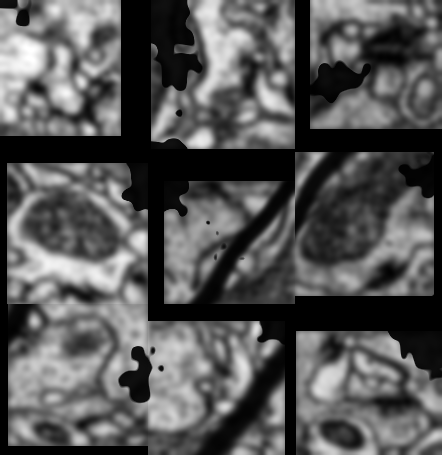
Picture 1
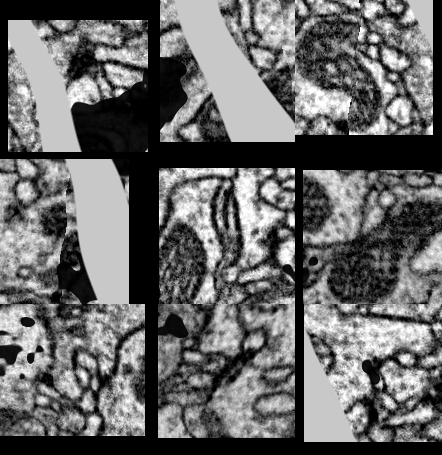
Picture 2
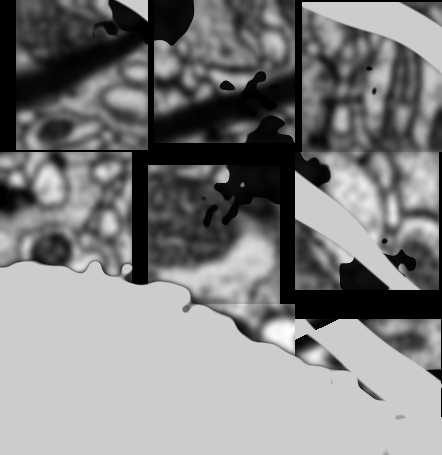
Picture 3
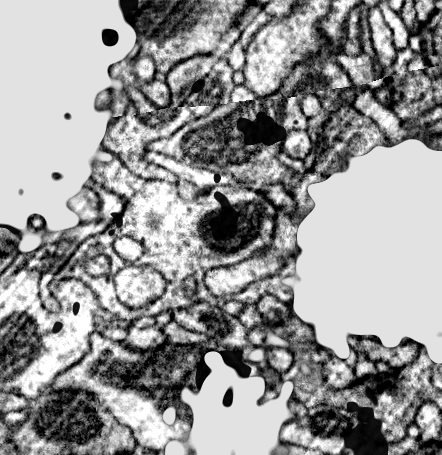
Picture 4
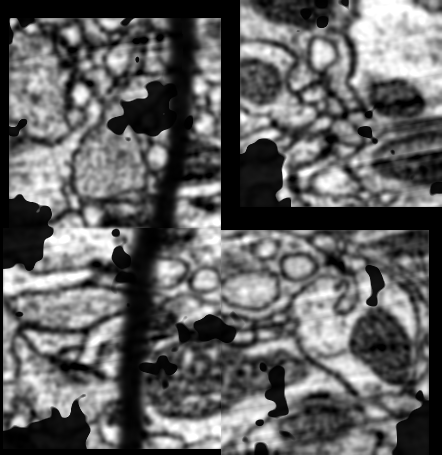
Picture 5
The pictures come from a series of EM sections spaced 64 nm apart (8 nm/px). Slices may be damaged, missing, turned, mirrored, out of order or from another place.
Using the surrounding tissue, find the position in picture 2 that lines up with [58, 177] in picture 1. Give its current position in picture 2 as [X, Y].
[336, 6]

